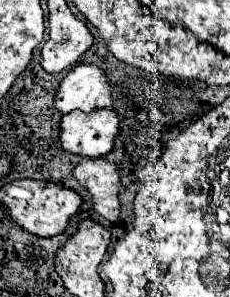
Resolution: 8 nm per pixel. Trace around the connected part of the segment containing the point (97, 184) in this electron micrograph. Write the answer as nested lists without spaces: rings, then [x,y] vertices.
[[[107,157],[83,159],[75,167],[73,175],[93,195],[95,211],[101,217],[105,217],[107,221],[117,223],[121,219],[121,203],[119,203],[121,177],[119,177],[119,167],[115,163],[111,163]]]

